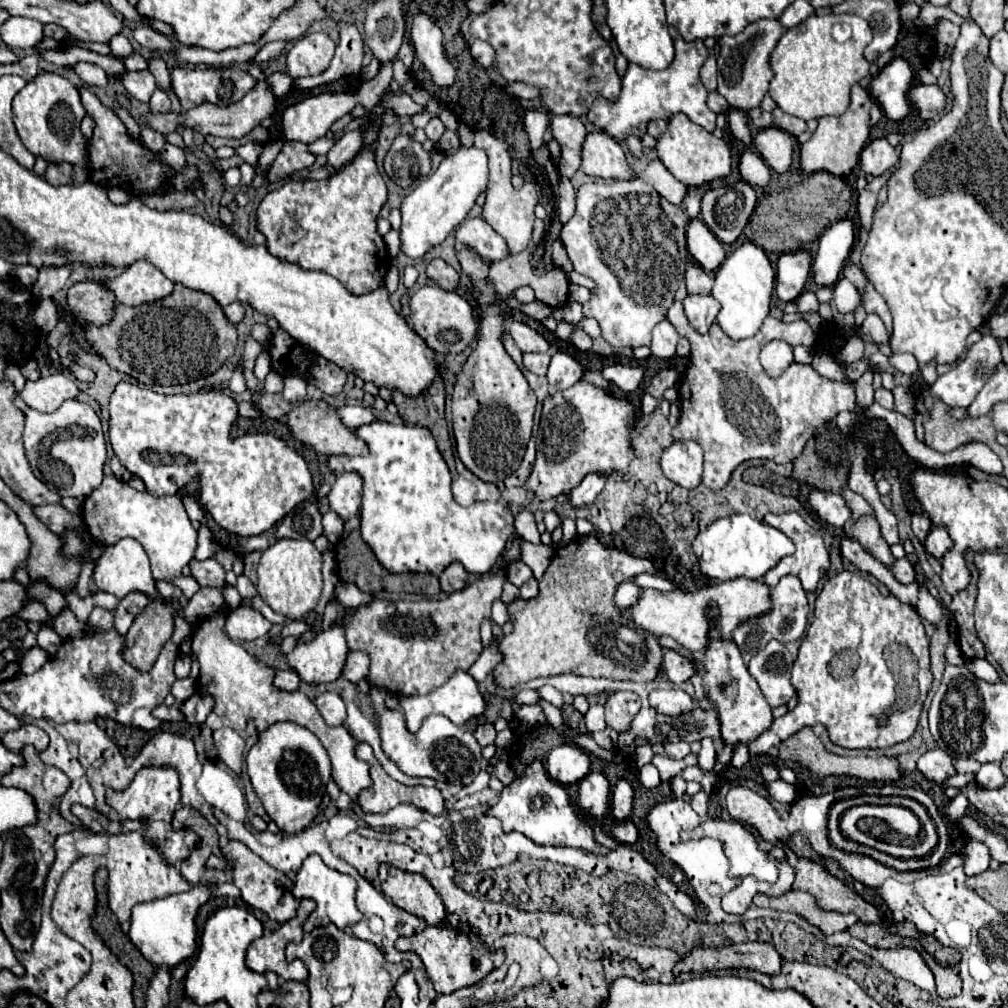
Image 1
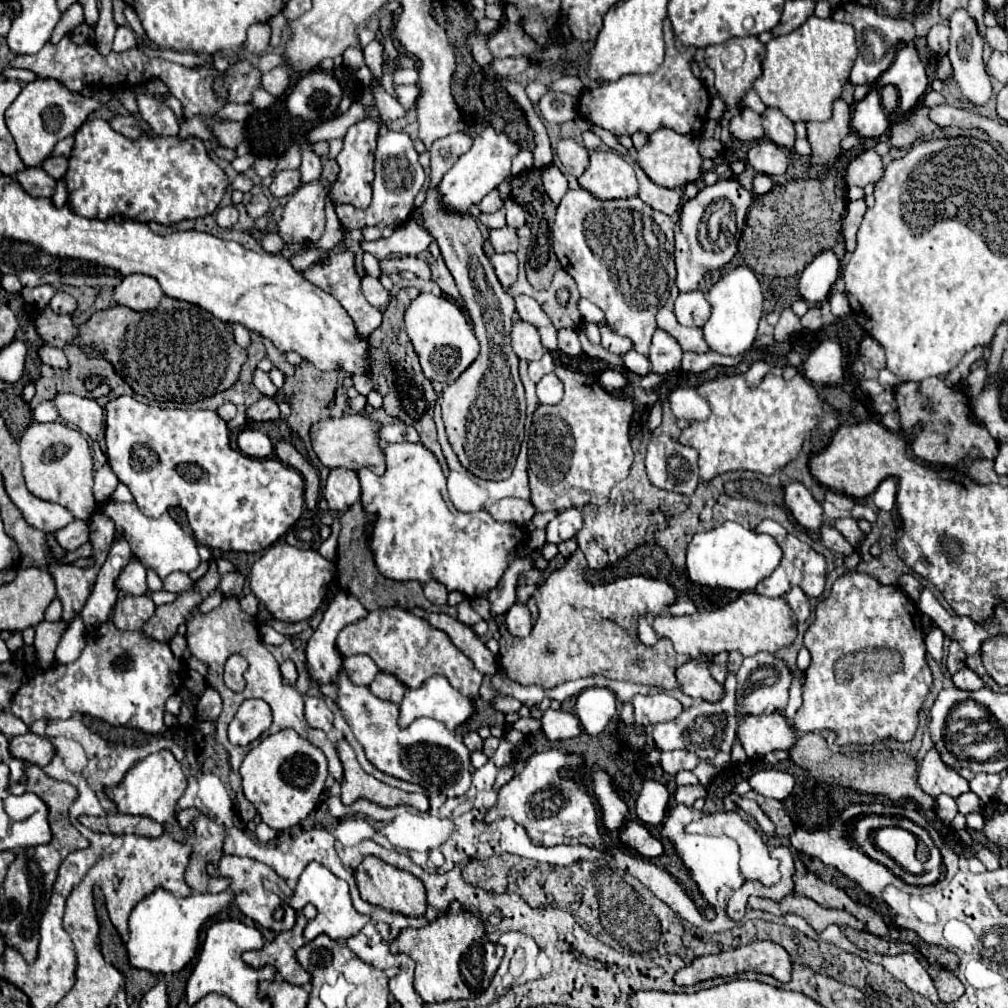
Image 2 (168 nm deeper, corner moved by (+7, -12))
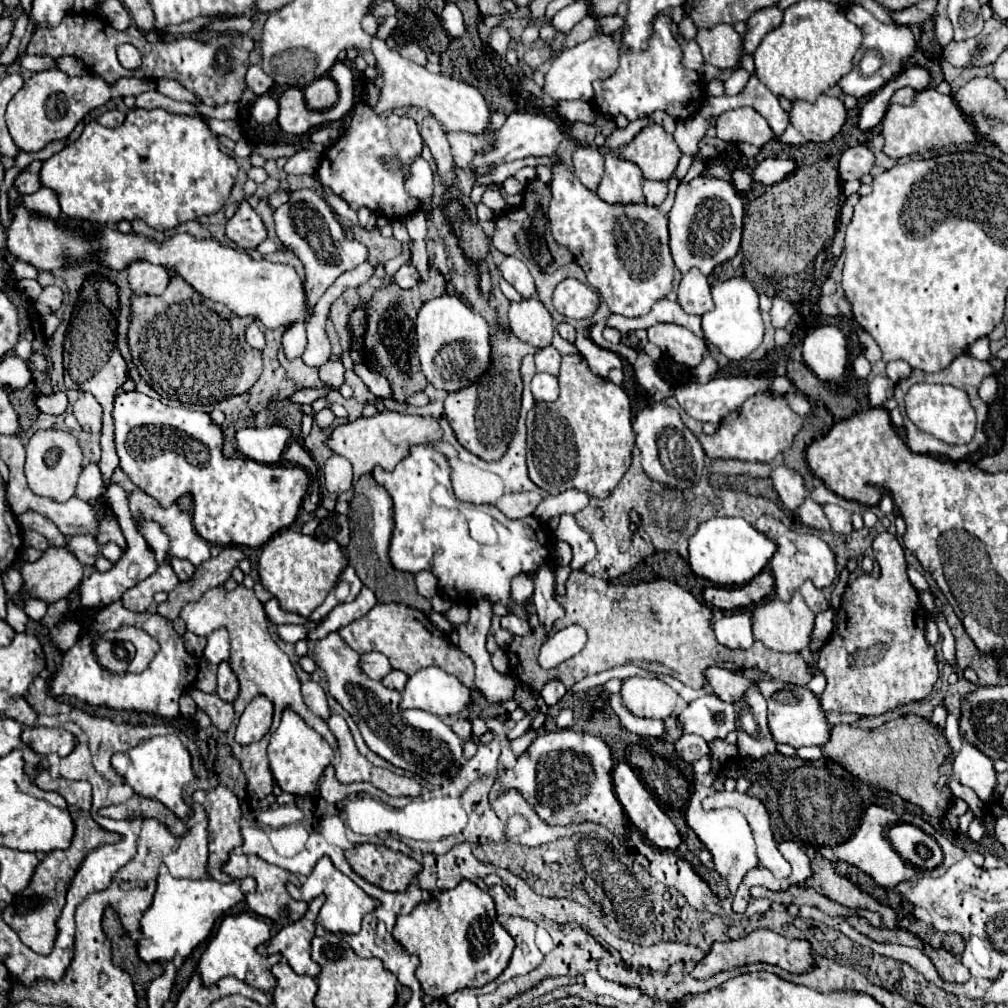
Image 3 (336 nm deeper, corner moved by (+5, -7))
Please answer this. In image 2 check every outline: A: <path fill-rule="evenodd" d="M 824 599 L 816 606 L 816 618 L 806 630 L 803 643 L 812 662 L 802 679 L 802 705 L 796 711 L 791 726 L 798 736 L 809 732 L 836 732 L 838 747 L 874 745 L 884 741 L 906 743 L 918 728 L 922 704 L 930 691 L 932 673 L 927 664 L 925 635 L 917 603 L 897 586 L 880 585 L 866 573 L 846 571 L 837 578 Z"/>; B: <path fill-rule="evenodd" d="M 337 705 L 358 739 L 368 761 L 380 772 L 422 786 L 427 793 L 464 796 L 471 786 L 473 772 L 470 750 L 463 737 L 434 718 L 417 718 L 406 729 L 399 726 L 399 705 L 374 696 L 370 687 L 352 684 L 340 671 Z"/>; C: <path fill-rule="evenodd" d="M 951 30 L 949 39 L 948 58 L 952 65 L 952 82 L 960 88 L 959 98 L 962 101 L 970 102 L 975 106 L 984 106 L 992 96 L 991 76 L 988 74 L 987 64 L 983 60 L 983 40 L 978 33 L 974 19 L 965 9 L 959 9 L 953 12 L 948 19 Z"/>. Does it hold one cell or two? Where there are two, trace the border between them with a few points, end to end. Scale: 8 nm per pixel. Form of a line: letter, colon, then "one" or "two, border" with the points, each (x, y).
A: one
B: one
C: one

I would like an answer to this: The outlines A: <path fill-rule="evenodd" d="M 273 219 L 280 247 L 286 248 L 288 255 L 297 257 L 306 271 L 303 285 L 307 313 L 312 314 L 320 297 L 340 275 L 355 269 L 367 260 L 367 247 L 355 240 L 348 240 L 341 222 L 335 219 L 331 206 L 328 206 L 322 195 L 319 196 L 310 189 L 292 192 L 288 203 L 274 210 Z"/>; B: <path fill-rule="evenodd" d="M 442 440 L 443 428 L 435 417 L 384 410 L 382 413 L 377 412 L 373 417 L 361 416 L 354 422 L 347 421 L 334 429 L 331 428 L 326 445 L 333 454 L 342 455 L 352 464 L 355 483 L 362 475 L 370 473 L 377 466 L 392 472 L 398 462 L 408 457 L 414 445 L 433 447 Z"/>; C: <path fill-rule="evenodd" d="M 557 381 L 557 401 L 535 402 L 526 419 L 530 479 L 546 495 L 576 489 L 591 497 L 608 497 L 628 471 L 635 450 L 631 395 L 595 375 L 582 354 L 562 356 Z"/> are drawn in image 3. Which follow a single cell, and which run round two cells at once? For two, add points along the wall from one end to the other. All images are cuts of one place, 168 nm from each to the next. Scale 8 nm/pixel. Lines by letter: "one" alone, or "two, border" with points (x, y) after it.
A: one
B: one
C: one

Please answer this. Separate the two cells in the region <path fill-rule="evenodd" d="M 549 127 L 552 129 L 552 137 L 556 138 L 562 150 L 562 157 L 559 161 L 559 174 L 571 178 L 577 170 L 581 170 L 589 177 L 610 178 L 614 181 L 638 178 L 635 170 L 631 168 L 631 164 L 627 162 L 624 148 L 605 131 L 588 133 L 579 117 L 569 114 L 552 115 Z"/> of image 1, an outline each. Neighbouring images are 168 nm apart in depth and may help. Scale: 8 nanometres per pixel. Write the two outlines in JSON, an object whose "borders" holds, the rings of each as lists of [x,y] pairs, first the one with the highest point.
{"borders":[[[[552,115],[549,123],[552,137],[556,138],[562,150],[559,174],[571,178],[582,163],[582,147],[588,134],[578,116]]],[[[605,131],[590,132],[582,147],[580,170],[589,177],[601,179],[610,178],[614,181],[637,179],[637,174],[627,162],[623,149],[621,144]]]]}

